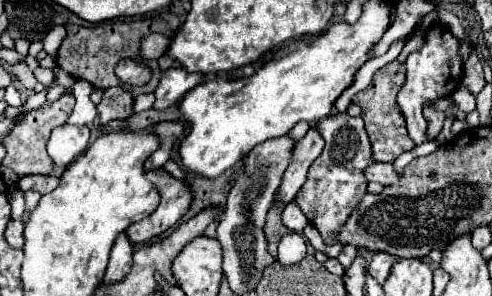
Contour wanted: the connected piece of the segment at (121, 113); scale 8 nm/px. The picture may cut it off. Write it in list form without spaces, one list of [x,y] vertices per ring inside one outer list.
[[[110,87],[104,91],[102,101],[98,103],[98,115],[104,121],[104,125],[112,119],[126,119],[132,115],[132,103],[134,99],[126,89]]]

